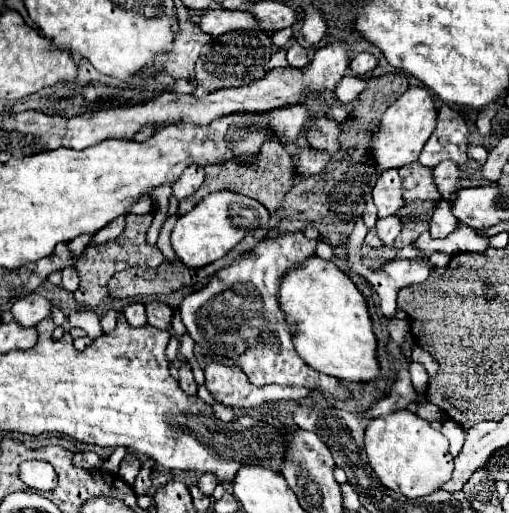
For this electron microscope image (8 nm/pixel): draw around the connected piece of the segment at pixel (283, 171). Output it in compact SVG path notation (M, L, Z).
M272 139L268 143L262 145L260 155L264 157L264 169L258 169L256 163L254 165L238 165L234 161L230 161L228 165L208 165L206 167L206 181L204 185L190 197L190 203L196 205L202 197L206 197L206 193L216 193L216 191L232 191L232 193L240 193L246 197L252 197L256 201L260 201L270 213L278 211L278 207L284 201L284 195L296 185L296 169L292 163L292 157L288 155L288 151L282 147L282 143L278 139Z

